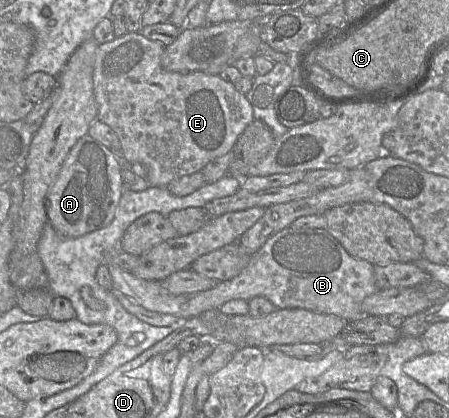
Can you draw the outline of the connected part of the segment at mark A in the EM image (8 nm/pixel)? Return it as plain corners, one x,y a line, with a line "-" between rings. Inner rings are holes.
85,135
70,150
48,193
48,222
67,238
104,228
114,219
122,192
120,160
106,146

